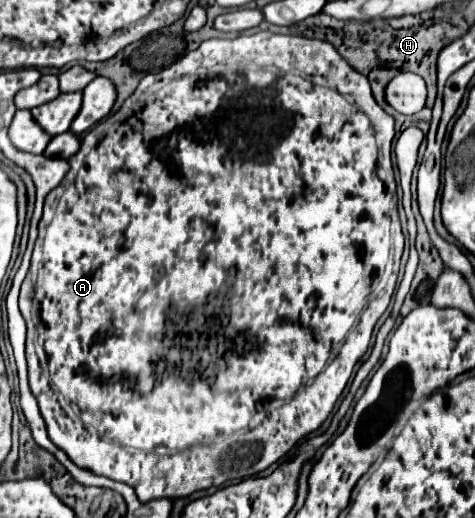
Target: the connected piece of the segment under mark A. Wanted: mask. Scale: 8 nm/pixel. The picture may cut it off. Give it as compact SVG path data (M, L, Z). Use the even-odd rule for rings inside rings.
M258 32L258 34L238 36L238 38L212 38L212 40L202 42L196 50L184 54L172 66L168 66L160 72L146 74L140 80L136 92L122 104L122 108L114 116L108 116L106 120L102 120L96 128L92 128L82 138L80 152L90 152L90 154L84 158L84 164L82 164L82 156L72 156L70 164L78 162L78 166L82 166L74 184L70 184L64 189L58 202L55 201L55 189L47 195L42 218L38 224L38 237L32 253L29 272L21 285L19 309L27 326L25 353L28 374L30 374L30 390L34 392L34 398L38 400L38 406L40 406L42 418L46 422L50 440L60 450L64 450L66 456L76 466L80 466L88 472L94 472L96 476L106 476L110 480L124 482L124 484L134 488L138 500L150 502L154 498L188 498L190 494L194 494L198 490L208 490L212 486L220 488L228 482L256 476L258 472L262 472L268 466L272 466L274 462L278 462L300 438L318 430L322 426L322 422L330 416L330 412L332 412L336 400L340 398L340 394L344 392L356 362L368 350L372 330L374 330L378 318L388 308L390 298L392 298L392 294L396 290L396 284L398 284L398 272L405 238L402 233L401 222L398 220L398 208L396 208L398 198L396 198L396 182L394 182L391 159L393 140L394 118L390 114L386 114L376 104L376 100L372 96L372 90L370 90L370 84L368 84L368 78L364 74L360 74L358 70L354 70L336 52L336 48L330 42L324 42L324 40L304 38L304 36L284 36L284 34L272 34L272 32ZM198 308L202 308L202 348L198 348L198 320L194 320L194 316L198 316ZM184 314L186 314L186 368L182 368L182 364L184 364L184 354L182 354L184 340L182 338L184 336L180 332L184 328ZM166 338L168 338L168 358L164 356L164 340Z

